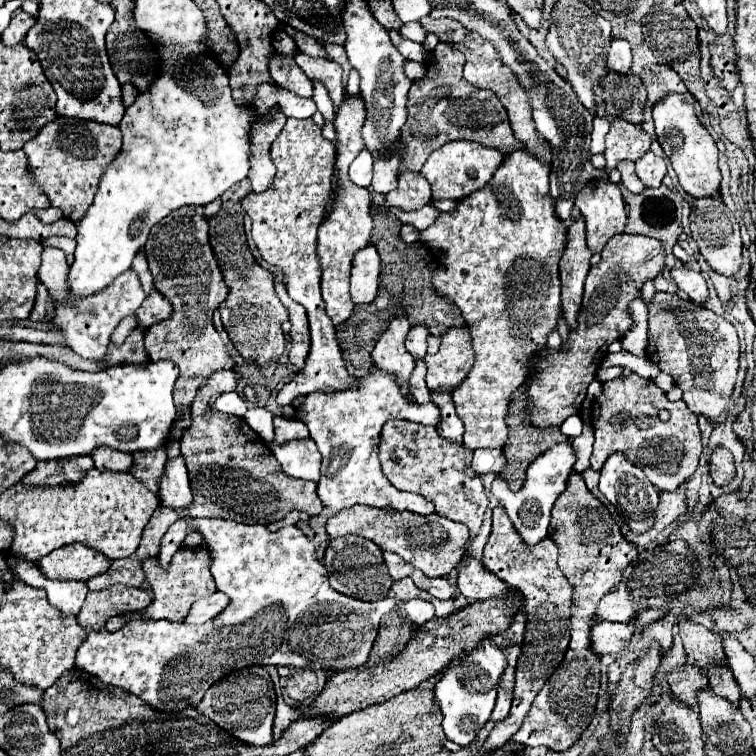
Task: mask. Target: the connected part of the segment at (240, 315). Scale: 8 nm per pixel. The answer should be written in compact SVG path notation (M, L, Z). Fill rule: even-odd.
M220 208L210 218L210 244L214 254L218 258L224 258L224 278L230 286L228 298L218 308L222 314L222 324L244 362L258 364L262 368L262 374L270 378L286 346L280 326L288 318L288 312L274 292L274 276L256 264L246 244L244 216L234 208Z

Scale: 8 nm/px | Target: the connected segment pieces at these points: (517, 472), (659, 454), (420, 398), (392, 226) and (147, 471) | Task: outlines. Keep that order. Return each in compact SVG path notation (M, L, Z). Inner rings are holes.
M518 396L516 400L510 402L508 414L506 414L506 424L508 424L508 428L510 428L510 434L508 434L508 440L506 440L506 446L504 446L506 466L498 472L498 476L508 482L508 488L510 488L512 492L516 492L516 490L524 484L526 466L532 464L532 462L538 458L538 454L542 454L544 450L548 450L550 444L558 444L558 442L564 442L564 440L568 440L568 438L560 432L560 428L540 430L540 428L534 428L532 424L528 424L526 414L524 414L524 396Z
M634 372L626 378L602 384L602 394L592 402L592 426L596 432L596 442L590 466L594 470L604 466L608 454L622 452L632 464L644 470L648 480L658 490L672 492L698 468L702 442L696 414L688 410L684 400L670 402L652 380L646 380ZM662 408L670 412L668 422L658 420L658 410Z
M418 360L414 372L412 372L410 380L408 380L408 390L410 390L412 398L416 402L420 402L420 404L430 400L430 390L428 390L428 386L424 382L424 376L426 376L426 364L424 364L424 360Z
M372 210L372 218L374 218L372 244L376 246L382 258L378 296L370 304L354 306L350 318L344 324L340 324L336 330L344 360L354 368L364 368L364 370L370 370L374 366L374 360L372 360L374 344L378 342L380 334L388 328L388 322L400 312L408 314L412 326L418 326L420 322L428 324L430 334L434 336L442 336L446 330L466 324L458 306L434 292L432 274L440 262L432 254L432 250L424 242L406 244L400 238L400 220L380 214L378 210Z
M162 444L160 450L134 452L134 466L130 468L130 474L134 474L138 480L142 480L148 486L148 490L152 490L156 494L166 460L168 460L166 444Z

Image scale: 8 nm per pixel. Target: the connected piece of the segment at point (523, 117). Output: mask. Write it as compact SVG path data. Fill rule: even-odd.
M424 16L420 18L420 24L424 26L426 34L436 34L440 42L448 44L450 48L456 48L460 50L464 56L466 56L466 66L464 66L464 78L476 86L476 88L488 88L492 92L498 94L500 102L504 104L504 108L508 110L508 116L510 116L510 124L512 124L512 130L516 134L518 140L524 142L526 150L536 154L538 158L542 158L544 162L550 162L550 146L546 144L546 140L540 136L540 132L536 130L536 124L532 120L532 106L530 106L530 96L526 94L526 90L520 86L518 78L514 76L512 70L508 70L508 66L502 64L502 58L498 54L498 50L494 48L492 42L484 40L482 36L478 36L476 32L470 32L468 28L464 28L458 20L452 20L452 18L442 18L442 20L432 20L430 16Z

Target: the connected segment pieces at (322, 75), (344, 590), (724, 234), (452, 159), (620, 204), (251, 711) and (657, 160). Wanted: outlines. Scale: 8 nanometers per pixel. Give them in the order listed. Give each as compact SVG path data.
M296 54L296 64L304 70L304 74L310 80L320 80L328 86L330 98L334 106L338 108L344 98L344 86L342 86L342 68L340 64L326 60L326 58L312 58L306 54Z
M340 536L340 538L330 540L322 564L328 570L330 586L340 594L346 594L346 596L352 596L358 600L366 600L366 602L384 600L394 582L384 564L382 550L376 544L372 544L370 540L364 540L360 536Z
M720 194L708 198L694 198L692 212L690 212L690 230L692 238L700 248L700 254L708 260L708 264L720 274L734 274L740 270L742 262L742 238L740 238L740 224L734 214L726 208Z
M456 140L432 152L430 158L424 162L420 174L430 182L434 200L462 200L474 190L484 188L486 182L494 176L496 168L502 164L502 160L504 156L496 148L468 140Z
M590 180L576 196L576 206L586 220L586 240L592 254L602 252L608 244L608 238L624 232L624 200L620 188L610 180Z
M250 666L224 676L220 682L210 686L208 694L200 702L200 712L216 722L222 730L234 736L238 742L248 746L272 744L272 726L276 716L276 692L270 674L264 666Z
M646 152L636 162L636 174L648 188L658 188L662 184L662 178L666 176L666 162L664 158L656 156L654 152Z

